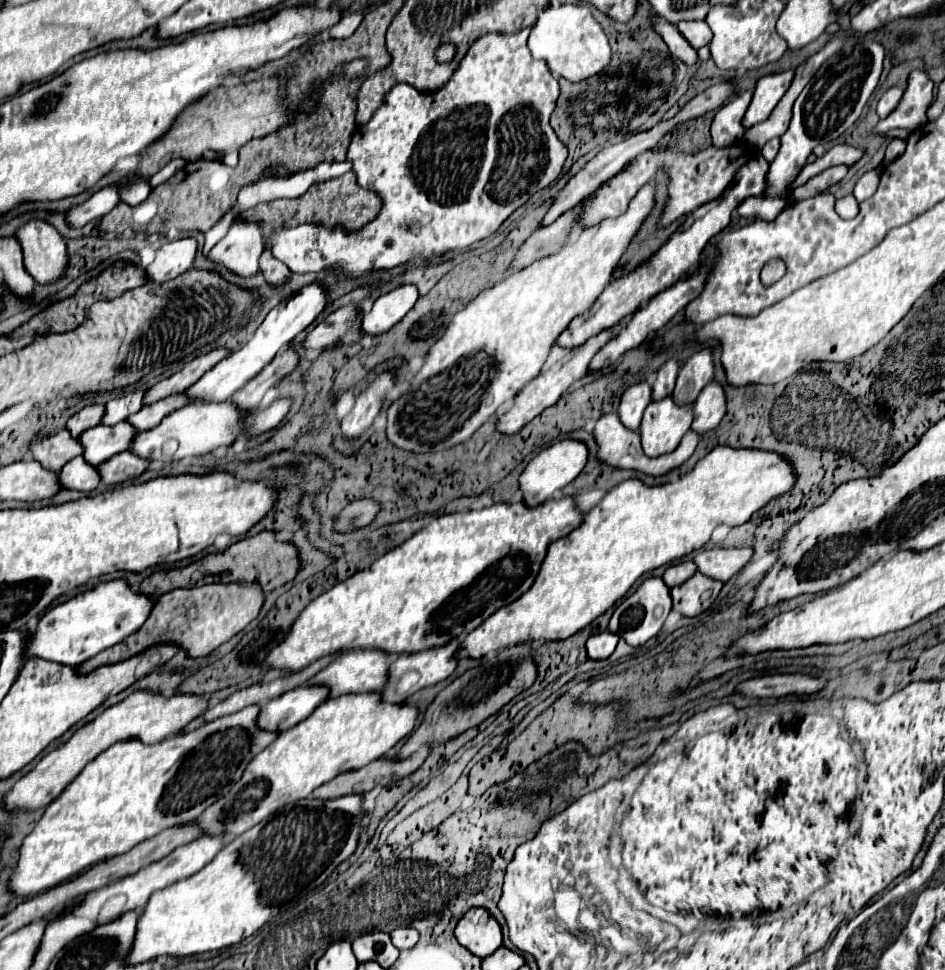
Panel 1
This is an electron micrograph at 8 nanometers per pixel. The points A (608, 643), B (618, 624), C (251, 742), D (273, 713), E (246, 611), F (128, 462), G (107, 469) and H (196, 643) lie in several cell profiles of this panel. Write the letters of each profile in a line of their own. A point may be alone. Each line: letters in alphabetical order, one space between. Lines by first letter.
A
B
C
D
E H
F G

